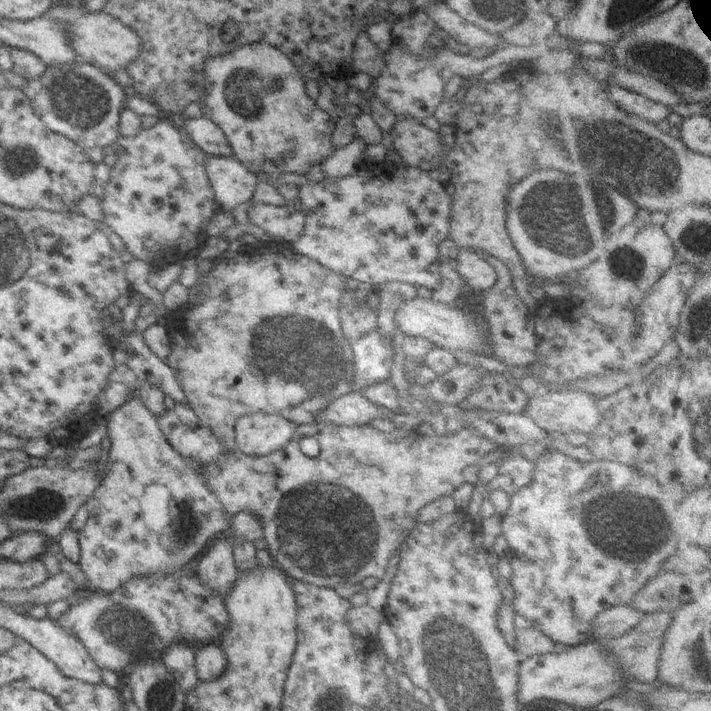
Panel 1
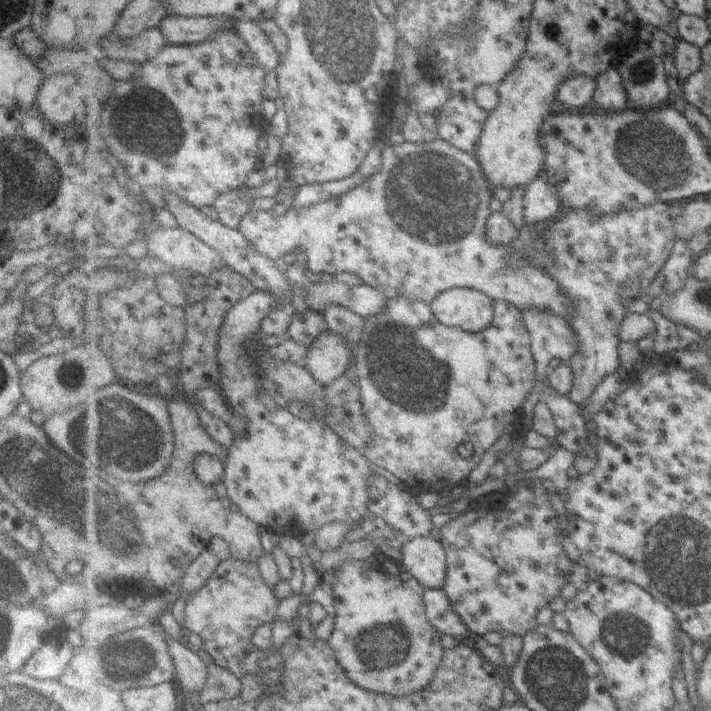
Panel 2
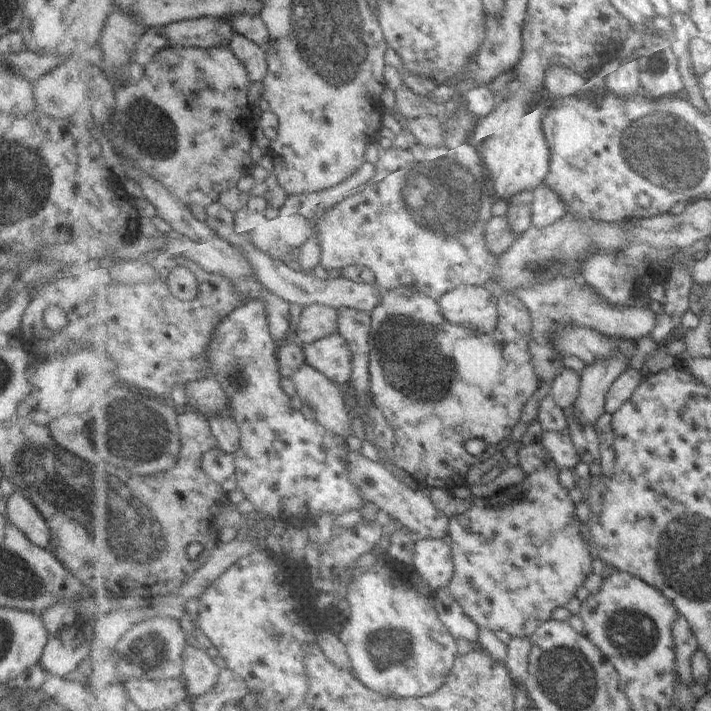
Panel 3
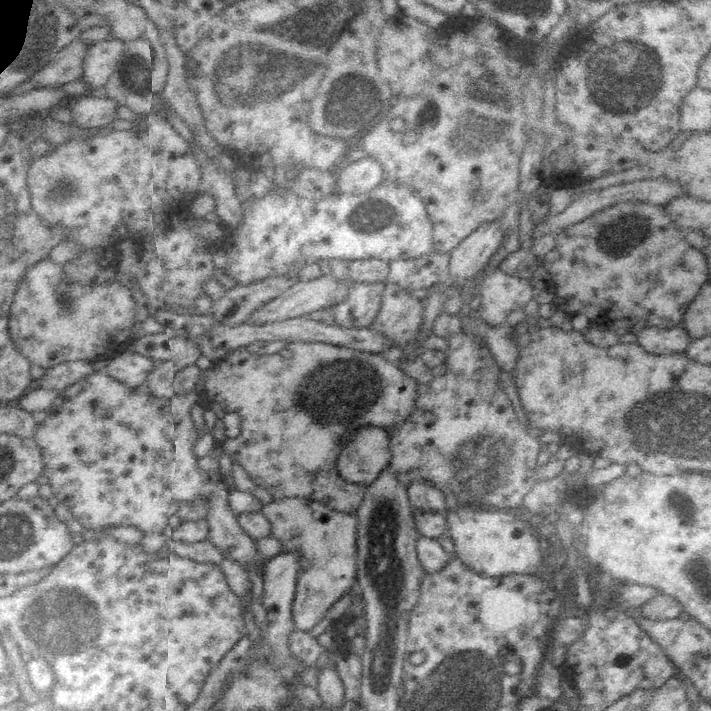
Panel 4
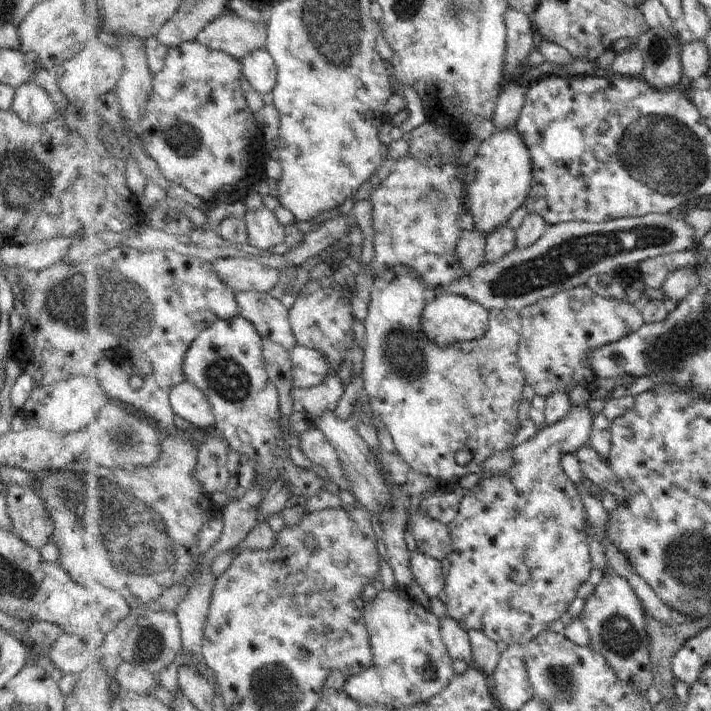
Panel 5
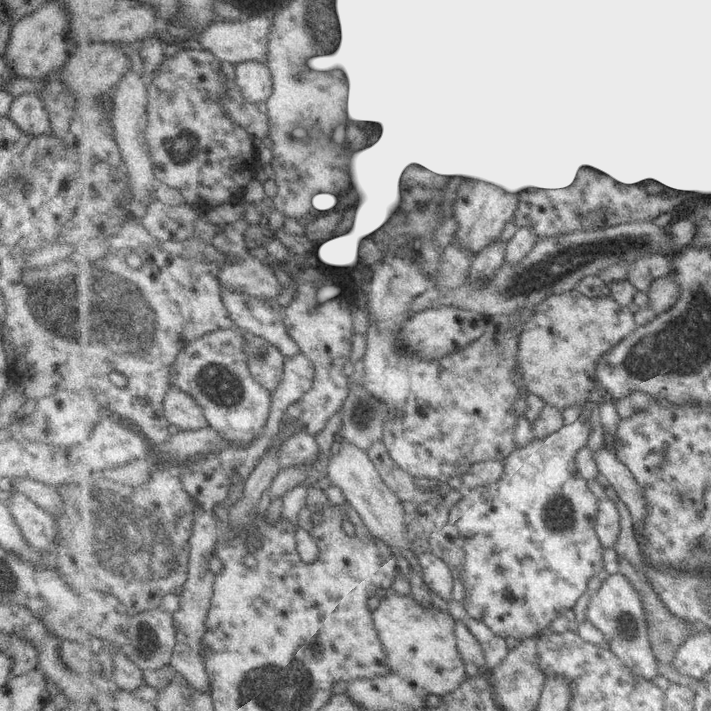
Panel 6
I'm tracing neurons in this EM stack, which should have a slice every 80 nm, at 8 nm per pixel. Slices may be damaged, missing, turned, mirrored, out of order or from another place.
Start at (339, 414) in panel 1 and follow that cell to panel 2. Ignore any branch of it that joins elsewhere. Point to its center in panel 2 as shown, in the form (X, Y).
(365, 301)

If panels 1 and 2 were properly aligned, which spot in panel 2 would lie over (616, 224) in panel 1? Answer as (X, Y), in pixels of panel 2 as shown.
(69, 412)

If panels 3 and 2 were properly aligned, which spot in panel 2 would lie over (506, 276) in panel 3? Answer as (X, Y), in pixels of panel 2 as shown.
(497, 279)

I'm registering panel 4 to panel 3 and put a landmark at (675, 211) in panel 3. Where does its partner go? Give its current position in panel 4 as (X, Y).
(398, 683)

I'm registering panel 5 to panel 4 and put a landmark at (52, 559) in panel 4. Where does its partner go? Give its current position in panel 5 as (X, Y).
(630, 588)

